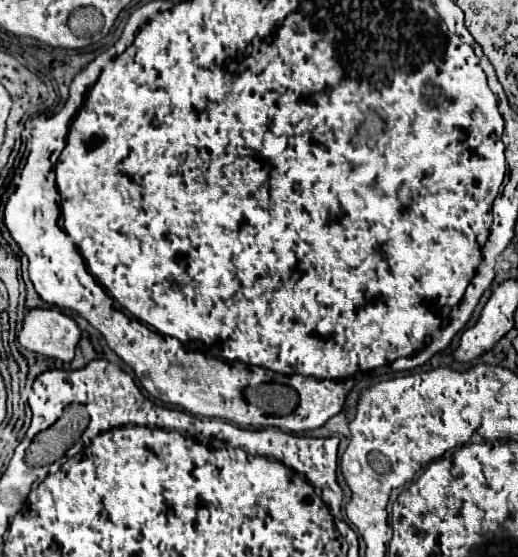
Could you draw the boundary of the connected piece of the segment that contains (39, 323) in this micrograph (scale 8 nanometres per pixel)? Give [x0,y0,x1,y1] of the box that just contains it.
[19,308,81,362]

